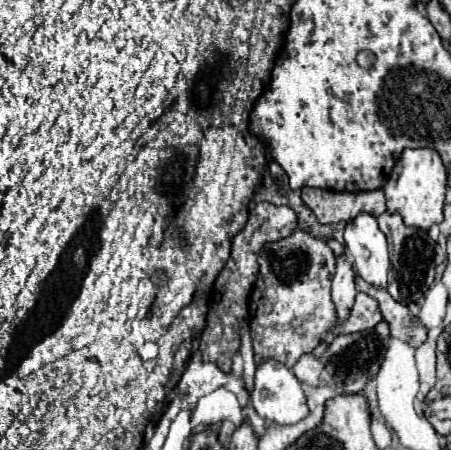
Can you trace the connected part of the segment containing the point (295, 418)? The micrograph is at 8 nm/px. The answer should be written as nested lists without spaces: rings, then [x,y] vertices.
[[[266,358],[256,366],[256,376],[254,376],[254,390],[250,394],[250,400],[258,412],[258,416],[274,420],[278,424],[296,424],[300,422],[306,414],[306,400],[304,400],[304,390],[298,378],[294,376],[292,370],[288,370],[282,362],[274,358]]]

